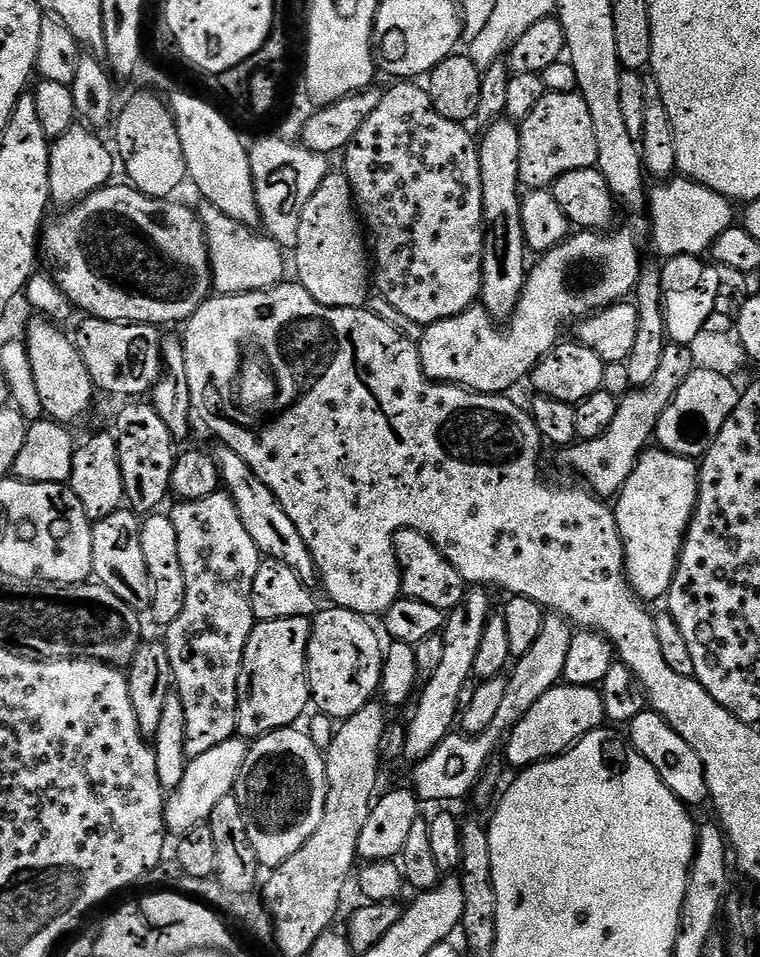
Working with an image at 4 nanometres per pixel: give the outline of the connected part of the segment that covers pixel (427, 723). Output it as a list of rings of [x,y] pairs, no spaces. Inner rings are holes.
[[[484,586],[469,587],[464,593],[464,603],[451,609],[450,615],[444,621],[442,635],[445,645],[442,662],[423,681],[418,692],[418,699],[415,701],[417,702],[416,713],[413,714],[412,721],[409,722],[404,732],[403,755],[409,756],[409,761],[426,759],[438,746],[438,742],[442,742],[450,735],[457,723],[458,713],[462,708],[462,697],[469,687],[468,680],[473,679],[472,671],[474,670],[474,658],[478,655],[478,645],[482,642],[482,634],[488,625],[488,617],[494,612],[488,592],[489,589]]]

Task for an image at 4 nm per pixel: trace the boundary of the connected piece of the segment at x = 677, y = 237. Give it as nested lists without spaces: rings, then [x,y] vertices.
[[[672,178],[651,189],[647,211],[652,212],[652,244],[664,255],[703,257],[711,253],[712,243],[728,228],[733,227],[733,201],[710,190],[705,184],[687,178]]]

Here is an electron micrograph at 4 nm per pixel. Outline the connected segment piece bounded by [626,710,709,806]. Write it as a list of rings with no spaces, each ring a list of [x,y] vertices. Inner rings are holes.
[[[651,710],[639,712],[627,725],[626,736],[638,754],[642,754],[642,758],[646,758],[646,762],[658,770],[662,782],[670,786],[683,804],[695,806],[709,799],[702,758],[698,758],[694,746],[690,746],[690,742],[686,742],[686,738],[682,738],[682,734],[671,728],[658,713]]]

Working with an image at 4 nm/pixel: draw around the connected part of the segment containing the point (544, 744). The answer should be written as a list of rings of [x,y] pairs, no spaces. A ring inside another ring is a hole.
[[[561,682],[555,688],[546,690],[530,710],[512,728],[502,748],[502,756],[516,767],[523,770],[531,764],[541,764],[544,760],[553,760],[577,744],[583,736],[605,723],[604,703],[599,687],[572,685]]]

